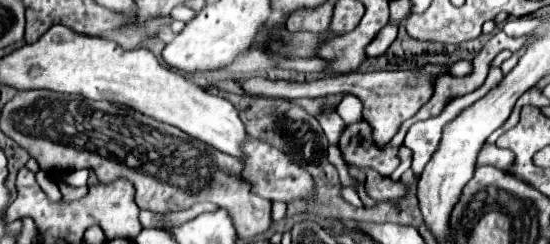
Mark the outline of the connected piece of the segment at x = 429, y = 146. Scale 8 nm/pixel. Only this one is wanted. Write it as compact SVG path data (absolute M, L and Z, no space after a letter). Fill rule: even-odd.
M493 66L489 70L489 76L485 80L485 84L471 92L471 94L465 94L461 98L455 98L437 118L429 118L425 122L417 122L409 128L407 136L405 136L405 146L413 152L413 164L411 164L411 170L413 174L419 178L425 164L431 160L433 152L439 148L439 142L441 142L441 134L443 134L443 126L447 122L451 122L461 110L465 110L467 106L471 106L473 102L477 102L479 98L483 98L495 84L501 82L501 69L500 67Z

